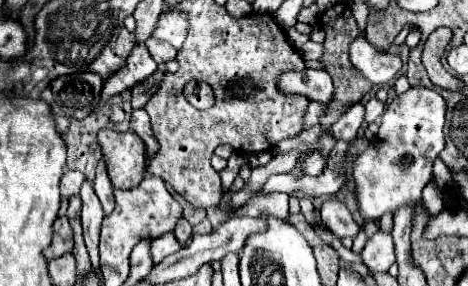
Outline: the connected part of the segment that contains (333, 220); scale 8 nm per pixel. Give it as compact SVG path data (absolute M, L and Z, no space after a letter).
M328 199L322 207L322 221L324 225L340 239L344 237L356 237L360 231L360 225L352 219L350 211L338 201L338 199Z

